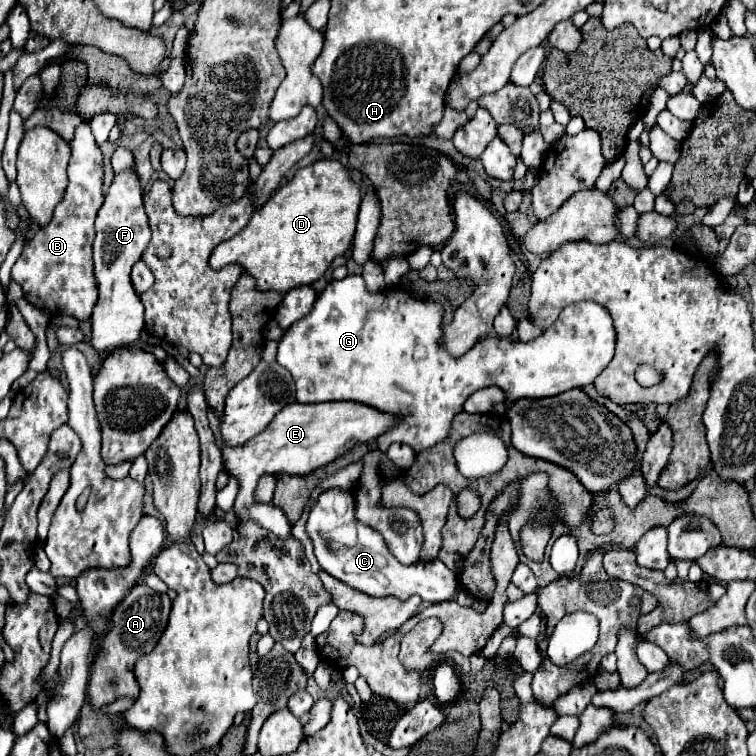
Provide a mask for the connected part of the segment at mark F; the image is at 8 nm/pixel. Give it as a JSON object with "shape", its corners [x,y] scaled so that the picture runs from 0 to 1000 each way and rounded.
{"shape":[[[153,230],[127,288],[124,368],[130,373],[130,402],[124,405],[119,444],[119,458],[127,466],[146,466],[185,452],[185,442],[190,434],[190,405],[172,373],[172,357],[188,341],[198,312],[201,304],[188,272],[188,246],[183,230]]]}

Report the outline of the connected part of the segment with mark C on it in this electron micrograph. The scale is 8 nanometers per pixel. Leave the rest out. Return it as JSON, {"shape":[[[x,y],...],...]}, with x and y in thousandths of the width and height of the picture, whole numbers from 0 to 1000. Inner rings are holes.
{"shape":[[[431,648],[423,653],[407,677],[405,704],[415,720],[415,735],[423,751],[487,788],[524,788],[537,794],[540,788],[553,786],[569,799],[595,796],[606,788],[603,759],[585,741],[532,749],[519,733],[513,733],[508,712],[497,701],[468,688],[468,659],[460,648]]]}

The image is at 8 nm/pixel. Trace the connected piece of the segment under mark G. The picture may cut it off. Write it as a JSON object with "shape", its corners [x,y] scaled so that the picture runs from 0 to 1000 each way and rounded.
{"shape":[[[474,362],[458,365],[455,370],[439,370],[421,392],[413,413],[392,423],[376,439],[368,452],[368,481],[386,495],[392,505],[392,529],[399,534],[468,529],[516,548],[529,548],[532,558],[500,579],[500,593],[511,598],[516,587],[534,585],[553,598],[590,579],[598,553],[611,545],[616,526],[635,513],[661,511],[669,519],[672,532],[685,526],[735,524],[749,516],[783,508],[812,471],[815,442],[810,421],[804,410],[799,405],[788,405],[788,399],[749,405],[738,423],[704,452],[690,455],[667,447],[643,447],[608,474],[598,474],[587,460],[582,460],[585,415],[585,405],[569,397],[550,397],[532,381],[489,389]]]}

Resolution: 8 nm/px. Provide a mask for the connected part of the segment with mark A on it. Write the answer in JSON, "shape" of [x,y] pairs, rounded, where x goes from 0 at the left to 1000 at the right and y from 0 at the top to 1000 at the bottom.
{"shape":[[[183,772],[172,780],[159,804],[151,810],[151,831],[138,841],[135,860],[127,865],[127,876],[122,881],[119,929],[124,937],[146,931],[148,926],[156,926],[161,921],[183,921],[185,907],[177,897],[177,878],[185,868],[196,865],[209,852],[214,836],[220,833],[225,807],[228,794],[222,791],[222,786],[204,783],[193,772]]]}

